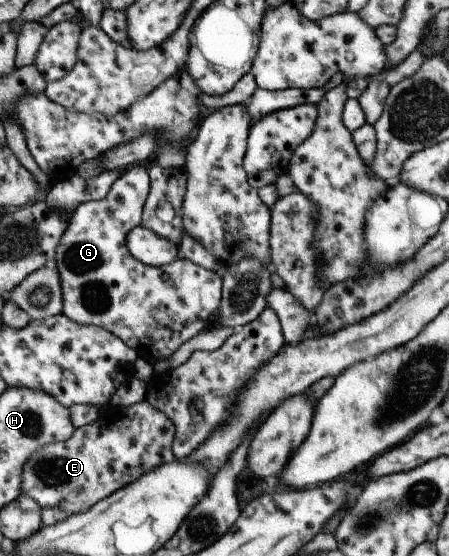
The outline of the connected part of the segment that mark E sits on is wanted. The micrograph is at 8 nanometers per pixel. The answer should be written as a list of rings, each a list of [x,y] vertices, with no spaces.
[[[145,400],[130,405],[128,409],[109,407],[93,422],[76,428],[66,441],[52,442],[34,450],[21,467],[20,494],[33,499],[41,509],[58,508],[67,516],[86,511],[152,468],[175,460],[171,448],[173,437],[170,419]]]

